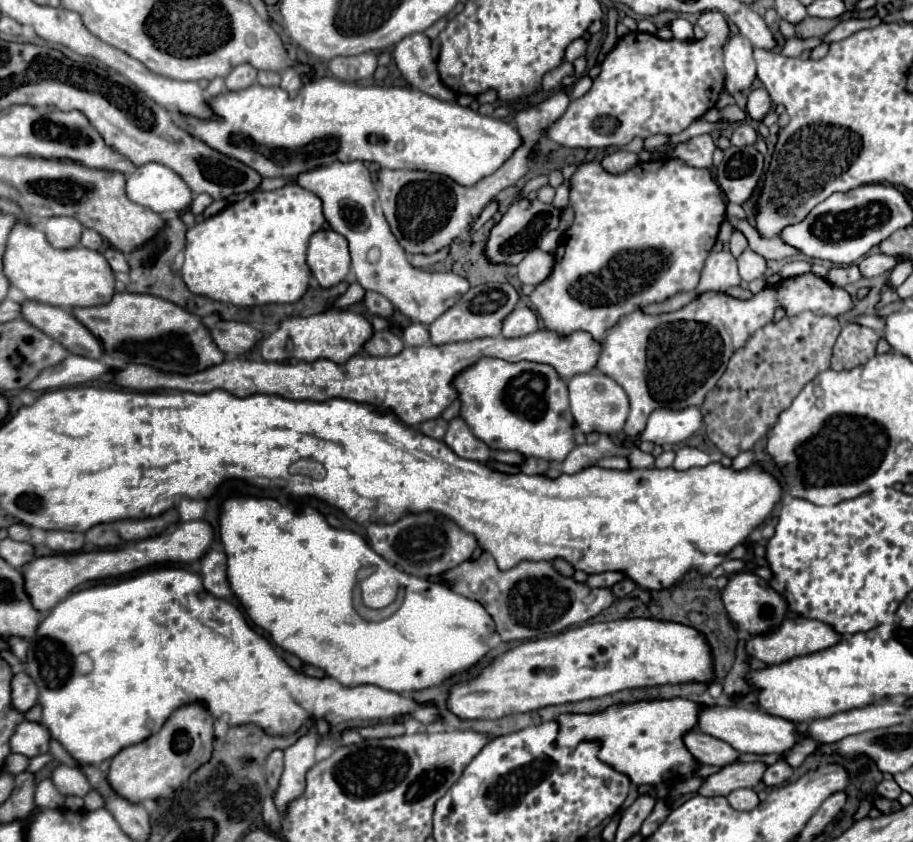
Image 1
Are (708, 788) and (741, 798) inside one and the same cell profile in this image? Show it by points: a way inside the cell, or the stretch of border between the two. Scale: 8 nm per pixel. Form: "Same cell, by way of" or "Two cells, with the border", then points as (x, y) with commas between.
Two cells, with the border (726, 797), (736, 789), (753, 788)

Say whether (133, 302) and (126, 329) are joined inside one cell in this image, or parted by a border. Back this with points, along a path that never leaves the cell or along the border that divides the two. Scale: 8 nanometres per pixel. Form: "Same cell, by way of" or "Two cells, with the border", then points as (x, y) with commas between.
Same cell, by way of (144, 306), (130, 331)

